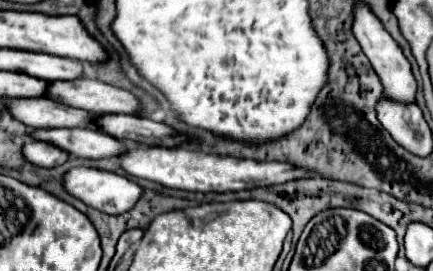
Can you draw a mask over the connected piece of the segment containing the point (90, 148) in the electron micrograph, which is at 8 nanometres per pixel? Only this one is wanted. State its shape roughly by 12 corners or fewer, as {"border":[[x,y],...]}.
{"border":[[34,128],[28,136],[76,158],[116,158],[122,142],[94,128]]}

